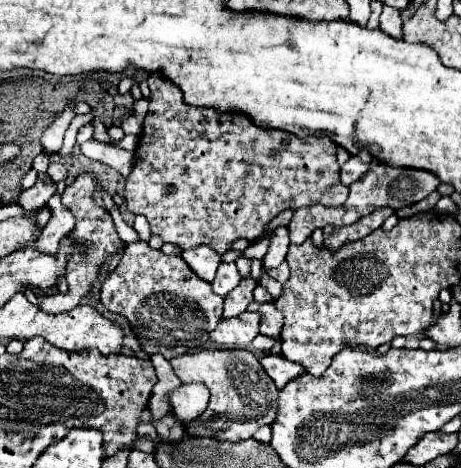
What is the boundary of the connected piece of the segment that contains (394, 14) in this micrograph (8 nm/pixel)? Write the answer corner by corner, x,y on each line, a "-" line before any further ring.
389,5
383,7
383,13
381,13
381,25
379,29
387,35
391,35
393,39
401,39
401,33
403,33
403,21
401,21
401,15
397,9
389,9

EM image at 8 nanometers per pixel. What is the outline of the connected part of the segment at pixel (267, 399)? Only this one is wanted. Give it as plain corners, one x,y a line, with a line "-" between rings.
197,349
173,357
171,367
181,383
201,381
209,389
209,405
197,421
193,421
191,437
211,437
217,441
243,441
253,437
257,427
277,419
277,387
263,371
261,363
245,349

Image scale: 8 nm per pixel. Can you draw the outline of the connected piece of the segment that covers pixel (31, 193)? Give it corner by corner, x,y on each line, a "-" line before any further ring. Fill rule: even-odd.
37,181
33,187
25,189
21,193
21,197
17,199
17,203
21,207
25,207
25,210
37,211
40,210
45,203
49,201
49,197
55,193
53,185
51,183
45,183
45,181

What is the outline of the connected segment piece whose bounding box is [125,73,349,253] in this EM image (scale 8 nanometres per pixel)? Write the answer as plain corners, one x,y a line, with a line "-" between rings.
151,73
149,79
149,89
151,89
151,99
149,99
149,111
145,115
143,121
143,131
139,135
139,145
135,149
135,165
133,171
129,173
127,181
125,181
125,203
127,209
135,215
145,215
149,221
149,227
153,231
153,235
161,237
165,243
175,243
179,245
183,251
197,247
197,245
209,245
211,249
215,249
217,253
225,253
229,251
231,243
235,239
247,239
247,241
255,241
261,233
263,227
275,219
281,211
285,209
299,209
305,205
325,205
325,207
339,207
343,205
343,201
347,199
349,189
345,185
341,185
339,181
339,163
337,163
337,145
329,139
329,137
307,137
301,139
297,135
291,135
287,131
281,129
263,129
263,127
255,127
255,123
243,115
243,113
233,113
233,111
217,111
211,107
193,107
187,105
181,97
181,89
177,85
171,85
161,73

